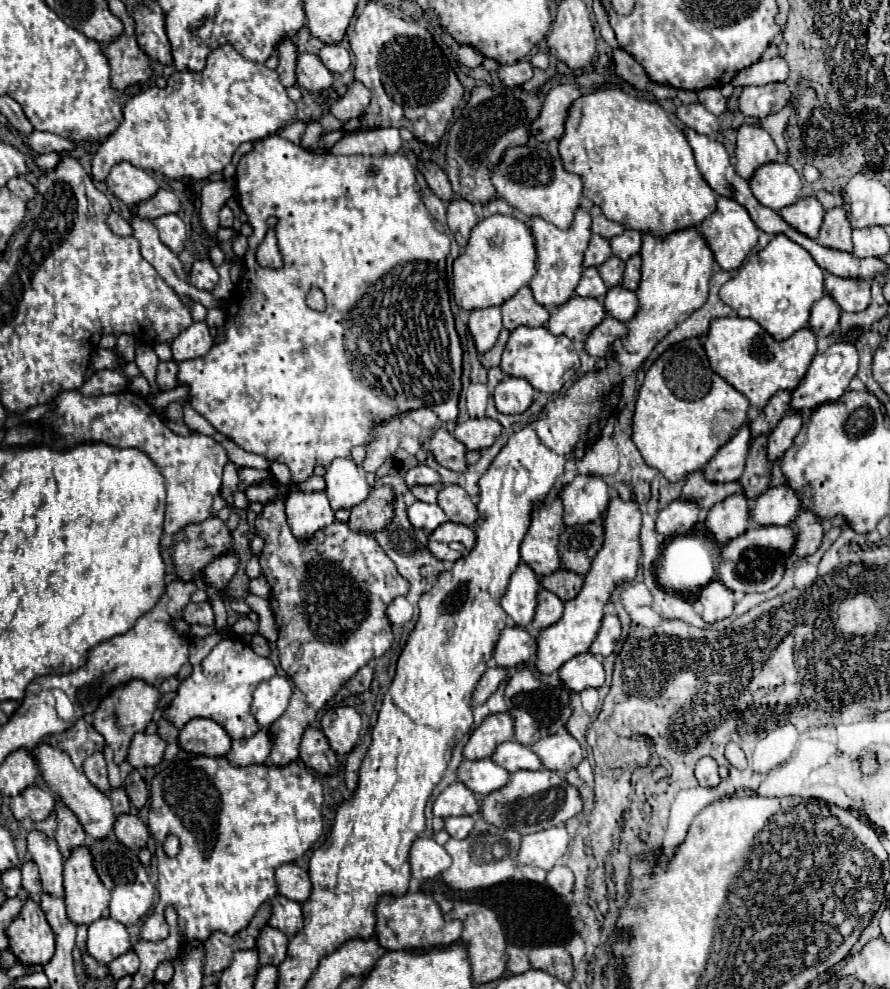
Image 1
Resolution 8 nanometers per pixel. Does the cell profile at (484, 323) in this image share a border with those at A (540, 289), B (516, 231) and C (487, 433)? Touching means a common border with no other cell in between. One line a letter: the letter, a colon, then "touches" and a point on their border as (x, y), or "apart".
A: apart
B: touches (485, 307)
C: apart

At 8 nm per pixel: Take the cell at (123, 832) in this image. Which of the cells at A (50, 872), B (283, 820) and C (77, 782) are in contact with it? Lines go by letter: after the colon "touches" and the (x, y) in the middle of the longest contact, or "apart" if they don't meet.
A: apart
B: touches (148, 829)
C: touches (113, 825)

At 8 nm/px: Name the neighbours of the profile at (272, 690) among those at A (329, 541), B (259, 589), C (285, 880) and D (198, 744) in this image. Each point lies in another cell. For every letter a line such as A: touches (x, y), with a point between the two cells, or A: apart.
A: touches (287, 704)
B: apart
C: apart
D: apart

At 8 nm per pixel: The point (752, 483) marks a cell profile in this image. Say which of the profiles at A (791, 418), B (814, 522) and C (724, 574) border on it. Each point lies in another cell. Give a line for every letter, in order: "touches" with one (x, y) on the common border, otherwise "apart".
A: touches (766, 448)
B: apart
C: apart

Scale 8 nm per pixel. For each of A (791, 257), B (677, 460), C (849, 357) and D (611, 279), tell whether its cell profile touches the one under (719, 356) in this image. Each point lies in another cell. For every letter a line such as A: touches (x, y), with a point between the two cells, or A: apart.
A: touches (765, 329)
B: touches (723, 377)
C: touches (805, 372)
D: apart

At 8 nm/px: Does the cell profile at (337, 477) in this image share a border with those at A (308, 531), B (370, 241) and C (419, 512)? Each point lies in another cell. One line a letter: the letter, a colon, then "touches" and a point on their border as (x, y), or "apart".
A: touches (328, 501)
B: touches (338, 457)
C: apart

